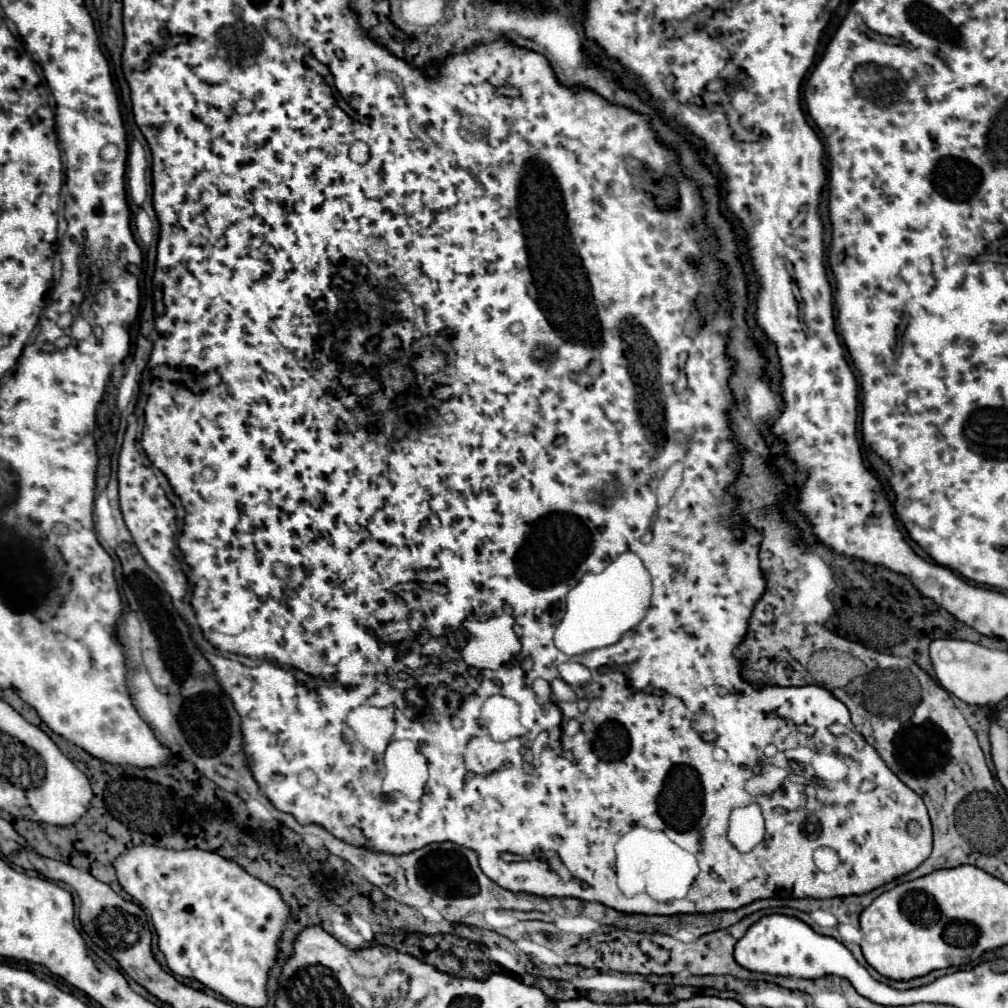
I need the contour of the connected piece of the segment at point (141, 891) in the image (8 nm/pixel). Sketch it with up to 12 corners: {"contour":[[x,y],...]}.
{"contour":[[117,857],[173,973],[267,1003],[289,907],[233,861]]}

